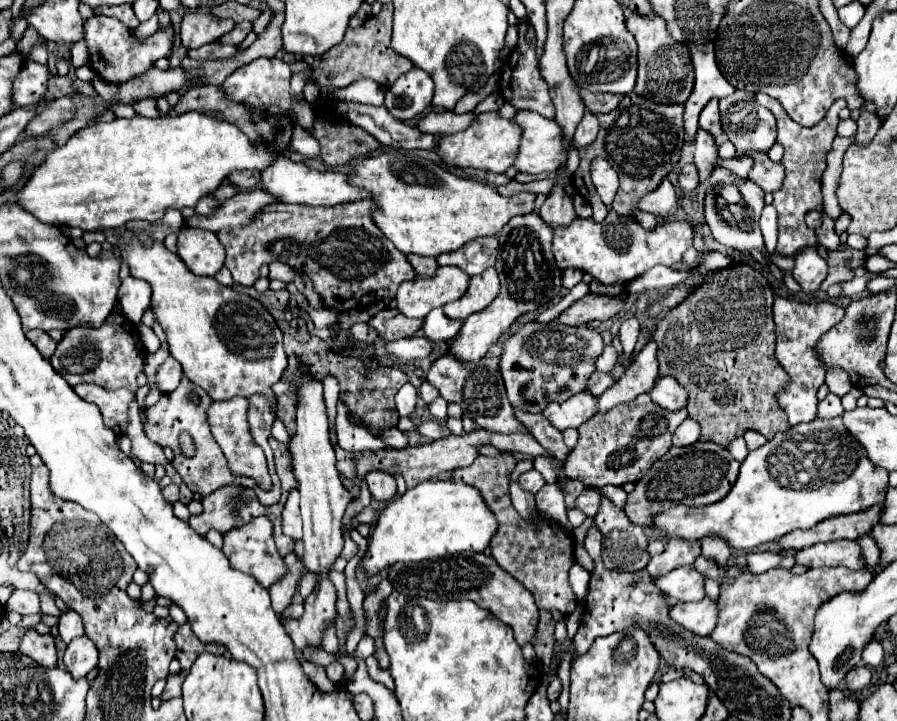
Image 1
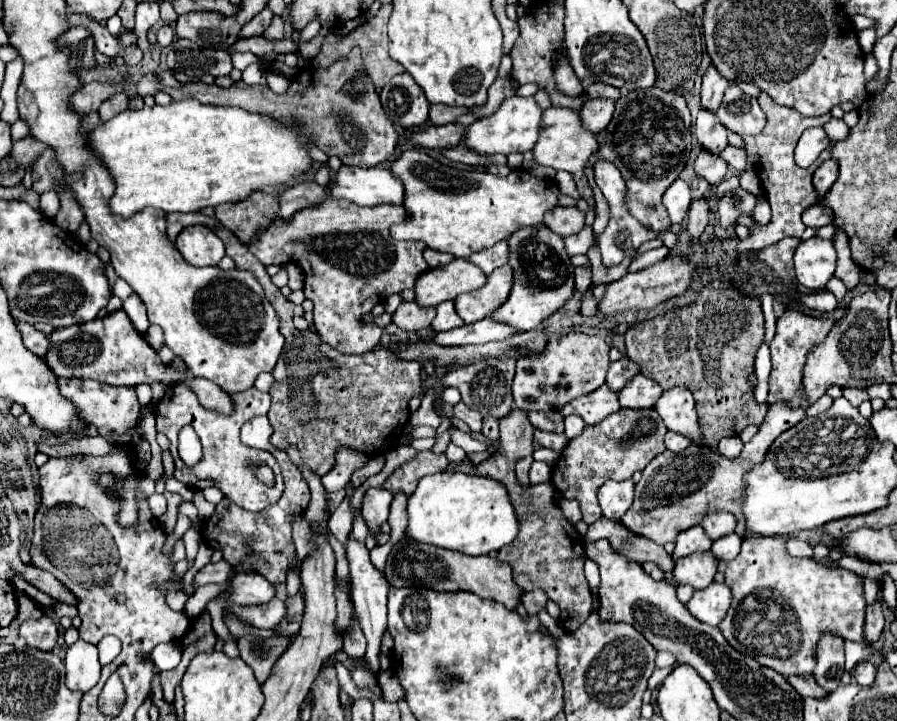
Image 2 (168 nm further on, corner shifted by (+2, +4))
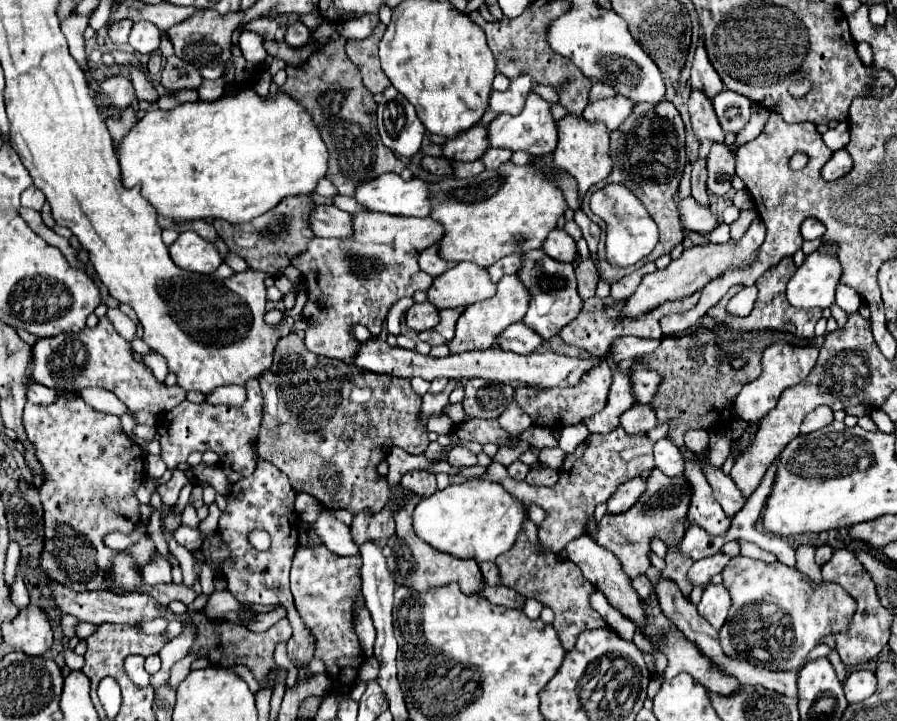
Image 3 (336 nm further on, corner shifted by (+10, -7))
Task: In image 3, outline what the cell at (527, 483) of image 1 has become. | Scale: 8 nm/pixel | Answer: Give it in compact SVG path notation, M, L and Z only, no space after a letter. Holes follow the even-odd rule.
M530 469L526 483L538 485L538 487L554 487L554 483L558 483L558 471L556 469Z

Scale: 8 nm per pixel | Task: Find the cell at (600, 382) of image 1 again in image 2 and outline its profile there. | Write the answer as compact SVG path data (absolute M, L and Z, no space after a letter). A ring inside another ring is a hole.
M622 356L620 360L616 360L616 362L610 364L608 374L606 374L606 386L618 390L618 388L622 388L638 372L640 372L638 366L632 360L628 360L626 356Z

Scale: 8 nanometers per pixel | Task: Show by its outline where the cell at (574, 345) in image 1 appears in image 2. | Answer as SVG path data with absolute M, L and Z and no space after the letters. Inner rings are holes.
M570 332L552 336L538 356L522 356L522 360L516 360L516 374L512 384L514 406L524 412L556 410L578 396L594 392L604 384L610 364L608 350L610 346L598 334Z

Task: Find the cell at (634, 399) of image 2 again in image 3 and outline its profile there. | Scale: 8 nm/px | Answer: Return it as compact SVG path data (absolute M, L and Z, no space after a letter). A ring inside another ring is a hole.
M634 405L620 417L620 425L624 427L626 433L636 435L636 433L648 433L650 429L656 427L656 415L650 405Z

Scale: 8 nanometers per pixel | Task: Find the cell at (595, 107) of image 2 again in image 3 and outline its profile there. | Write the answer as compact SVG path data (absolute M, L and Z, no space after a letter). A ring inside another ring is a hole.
M614 95L610 99L600 99L600 101L588 103L588 107L584 109L582 115L590 123L602 121L602 123L606 123L606 127L610 131L614 131L630 115L632 109L634 109L634 101L630 101L630 99L622 97L622 95Z

